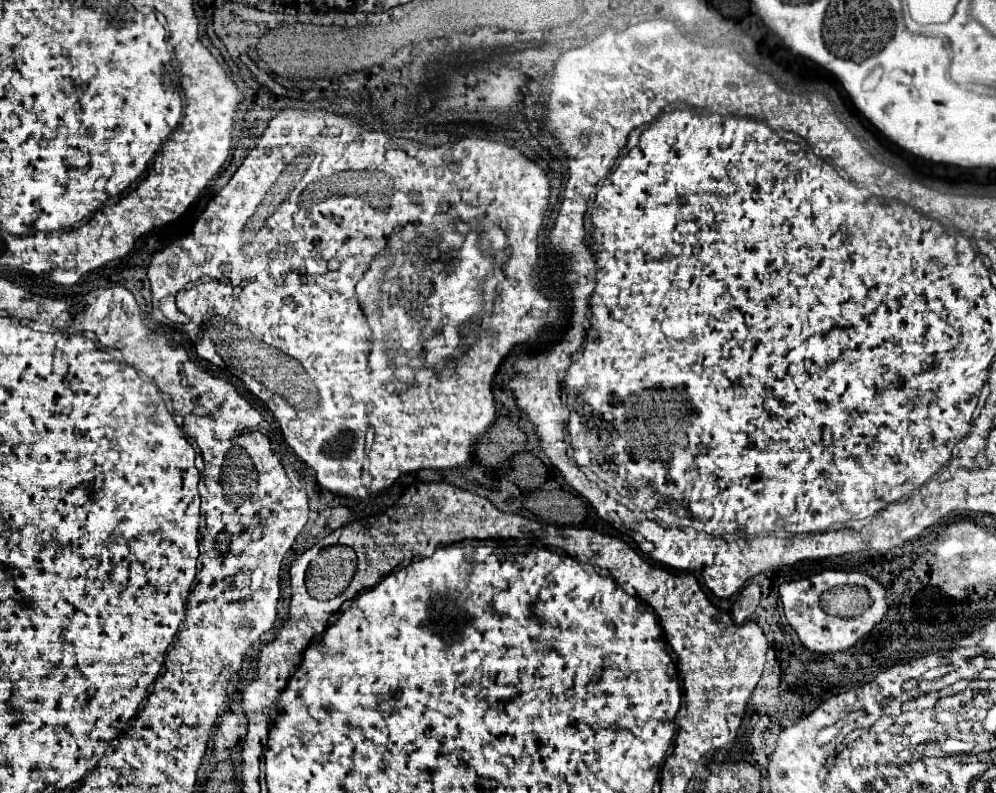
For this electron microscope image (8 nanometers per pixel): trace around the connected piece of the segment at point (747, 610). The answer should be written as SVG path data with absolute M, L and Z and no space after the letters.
M759 584L745 586L739 592L737 602L733 604L733 620L737 624L743 624L745 620L749 620L749 616L755 612L755 608L759 604L759 598L761 598L761 586Z

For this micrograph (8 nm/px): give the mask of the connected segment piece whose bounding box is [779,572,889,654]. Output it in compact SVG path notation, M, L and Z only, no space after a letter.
M819 574L815 578L805 578L805 580L795 580L795 582L785 582L779 586L779 596L783 602L783 612L787 622L791 624L791 628L797 632L799 640L803 642L803 646L811 652L819 652L819 654L829 654L829 652L839 652L839 650L849 650L861 636L865 636L869 630L873 630L883 616L887 614L889 606L885 602L885 592L887 586L875 582L881 588L881 606L873 606L873 612L867 612L871 608L871 598L869 598L869 590L865 586L859 586L859 608L853 604L853 600L849 598L849 612L845 612L845 616L831 616L827 614L821 606L819 606L819 596L829 590L831 586L839 586L839 574Z

